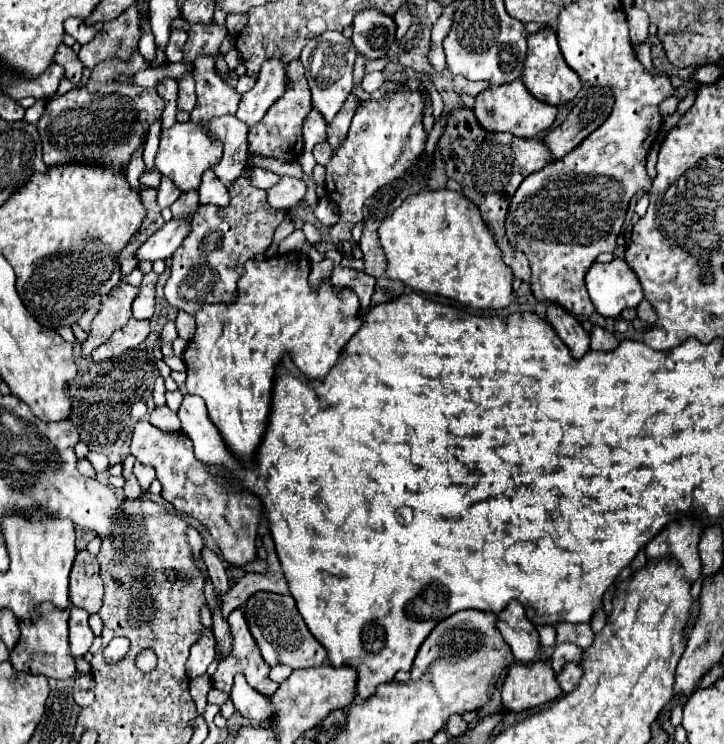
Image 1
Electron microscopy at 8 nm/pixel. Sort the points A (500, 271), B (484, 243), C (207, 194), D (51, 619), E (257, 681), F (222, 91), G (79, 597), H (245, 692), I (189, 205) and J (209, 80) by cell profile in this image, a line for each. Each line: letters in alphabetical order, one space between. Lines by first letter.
A B
C
D
E
F J
G
H
I

